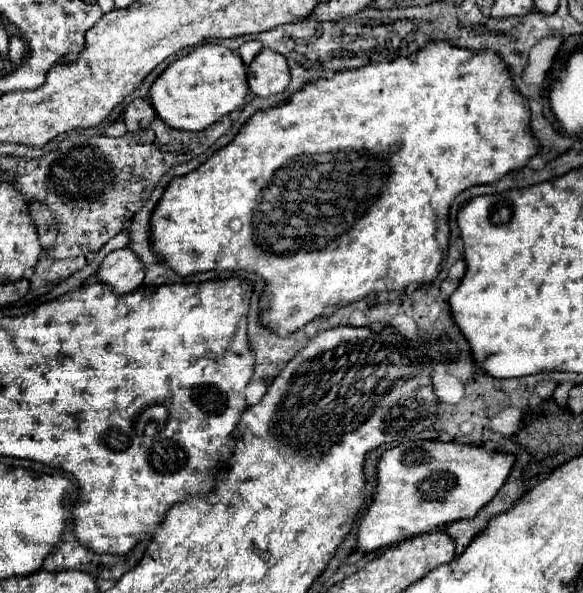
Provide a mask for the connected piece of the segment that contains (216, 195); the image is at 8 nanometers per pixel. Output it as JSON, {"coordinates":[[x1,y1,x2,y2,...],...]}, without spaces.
{"coordinates":[[443,40,439,42,431,42,431,44,425,44,419,52,411,54,411,56,405,56,405,58,399,58,399,60,391,60,391,62,379,62,379,64,369,64,369,66,363,66,363,68,355,68,355,70,343,70,343,72,337,72,333,78,319,78,315,82,307,82,301,90,297,90,289,102,281,104,281,106,275,106,275,108,269,108,269,110,261,110,261,112,255,112,247,124,241,128,241,132,235,136,233,142,229,142,227,146,223,146,219,152,215,152,207,162,203,162,197,170,193,170,191,174,187,176,181,176,181,178,173,178,171,184,167,186,159,206,155,208,153,216,151,216,151,244,155,244,155,252,159,252,161,260,165,264,169,264,169,268,173,268,175,272,179,272,181,276,187,276,187,274,193,274,193,272,207,272,211,268,215,270,251,270,255,274,259,274,267,284,265,288,265,294,261,296,261,308,265,306,265,312,261,314,261,322,265,322,267,326,275,328,277,326,277,334,279,336,287,336,299,328,303,328,307,322,319,318,319,316,329,316,333,314,335,310,339,310,341,306,345,304,351,304,359,298,365,298,367,294,371,292,379,292,379,290,403,290,407,288,409,284,413,282,433,282,441,270,441,260,443,260,443,252,447,250,449,246,449,208,451,208,451,202,457,194,461,194,463,190,471,188,471,186,479,186,479,184,487,184,487,182,497,182,501,180,503,176,507,176,509,172,513,170,519,170,523,168,529,158,533,158,535,154,539,154,539,142,537,138,533,136,531,132,531,110,529,110,529,102,525,100,525,96,521,96,521,92,515,88,513,84,513,78,511,78,511,72,509,68,503,64,503,58,501,56,495,56,495,52,467,52,465,48,455,48,451,44,443,44]]}

